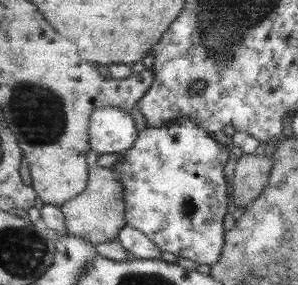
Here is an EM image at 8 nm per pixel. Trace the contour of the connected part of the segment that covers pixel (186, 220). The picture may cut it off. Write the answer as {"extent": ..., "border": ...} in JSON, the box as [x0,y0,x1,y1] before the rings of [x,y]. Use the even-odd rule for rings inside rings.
{"extent":[111,117,233,266],"border":[[[181,117],[162,127],[147,127],[139,132],[135,146],[111,166],[120,173],[125,187],[127,225],[143,231],[162,251],[188,258],[198,264],[213,266],[223,257],[226,228],[224,218],[233,208],[228,196],[224,167],[228,163],[228,148],[214,139],[212,132],[197,124],[196,119]]]}

